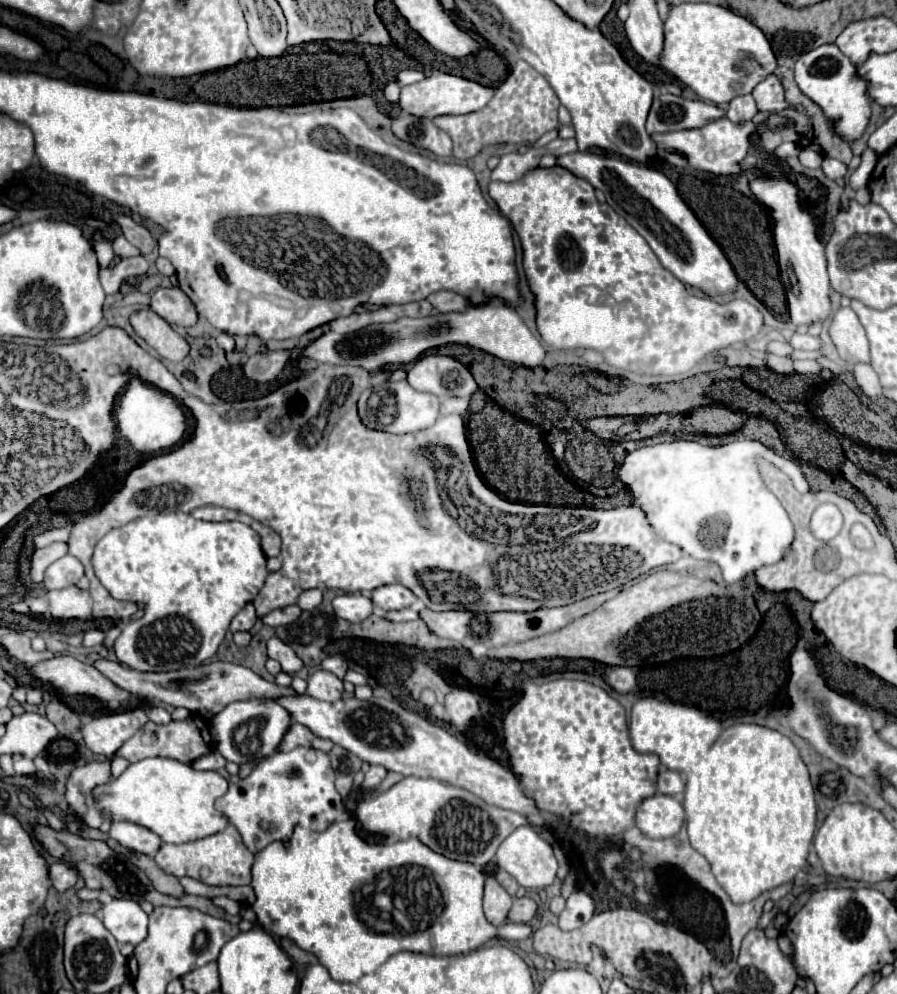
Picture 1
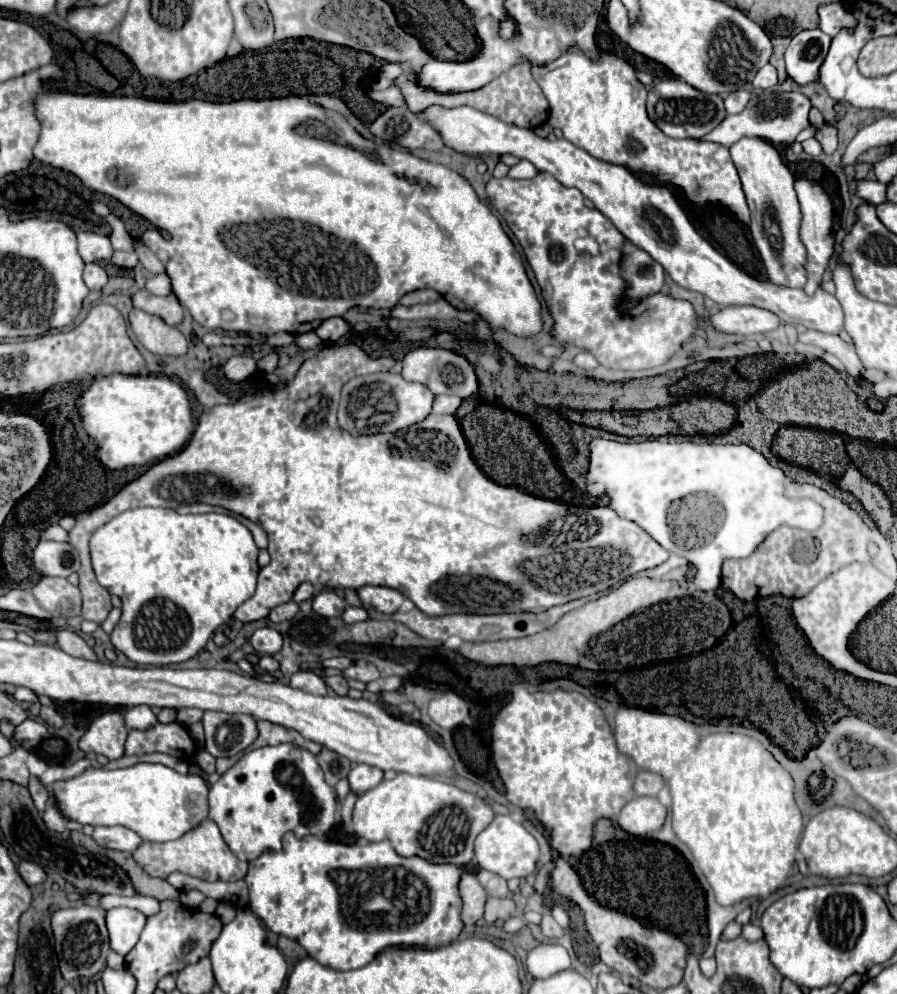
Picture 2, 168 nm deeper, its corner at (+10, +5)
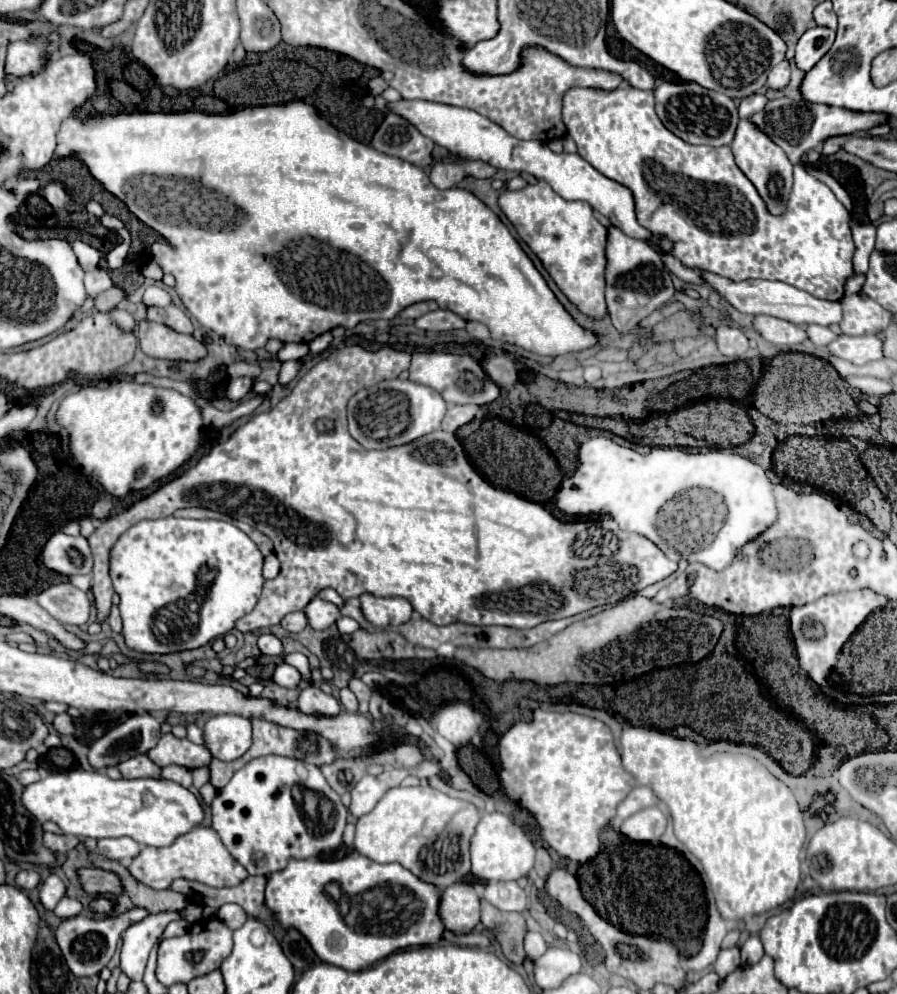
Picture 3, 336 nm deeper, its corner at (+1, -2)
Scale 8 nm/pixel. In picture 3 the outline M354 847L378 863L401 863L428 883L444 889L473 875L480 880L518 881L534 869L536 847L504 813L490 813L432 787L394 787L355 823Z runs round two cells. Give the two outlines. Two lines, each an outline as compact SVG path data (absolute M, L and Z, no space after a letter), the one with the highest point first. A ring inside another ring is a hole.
M394 787L385 793L376 807L362 815L355 823L356 841L354 847L360 854L378 863L401 863L402 867L428 883L444 889L453 883L466 879L471 872L470 842L482 816L483 810L462 801L448 797L446 793L432 787Z
M484 811L470 842L470 875L484 881L518 881L520 877L526 877L534 869L536 861L537 846L534 847L532 842L515 818L504 813Z

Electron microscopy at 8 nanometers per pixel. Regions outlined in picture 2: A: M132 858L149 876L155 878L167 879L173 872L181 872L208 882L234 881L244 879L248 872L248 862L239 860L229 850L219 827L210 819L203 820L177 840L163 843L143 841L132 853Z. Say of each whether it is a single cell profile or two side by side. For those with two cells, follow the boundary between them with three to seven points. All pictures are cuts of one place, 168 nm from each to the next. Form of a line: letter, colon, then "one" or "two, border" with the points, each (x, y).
A: one

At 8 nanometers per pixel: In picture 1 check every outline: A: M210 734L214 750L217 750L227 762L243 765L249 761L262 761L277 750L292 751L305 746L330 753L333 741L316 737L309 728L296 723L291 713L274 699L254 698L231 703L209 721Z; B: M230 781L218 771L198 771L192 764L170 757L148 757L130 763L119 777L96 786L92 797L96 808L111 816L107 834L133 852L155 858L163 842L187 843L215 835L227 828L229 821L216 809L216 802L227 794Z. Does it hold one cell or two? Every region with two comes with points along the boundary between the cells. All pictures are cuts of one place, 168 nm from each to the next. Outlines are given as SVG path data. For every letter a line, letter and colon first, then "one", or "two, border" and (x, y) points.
A: two, border (293, 721), (283, 734), (282, 741), (277, 747), (278, 749)
B: two, border (112, 821), (128, 820), (140, 824), (150, 829), (164, 841)

